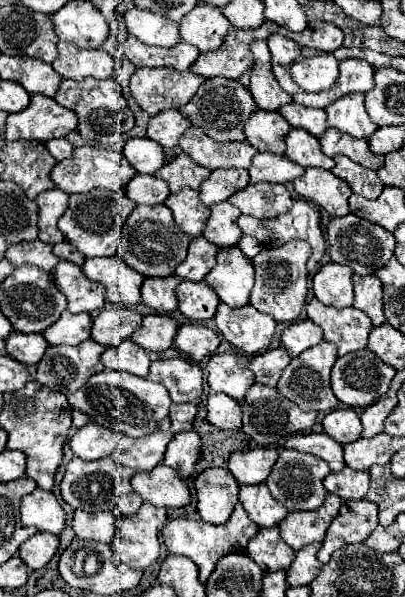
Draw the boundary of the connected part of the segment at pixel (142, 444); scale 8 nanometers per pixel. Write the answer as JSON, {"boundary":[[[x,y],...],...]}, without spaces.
{"boundary":[[[172,430],[170,432],[154,432],[144,438],[124,436],[120,440],[120,444],[116,446],[116,450],[112,452],[112,456],[118,464],[134,468],[136,472],[152,470],[154,466],[158,466],[162,462],[166,444],[170,442],[170,436],[174,436]]]}

